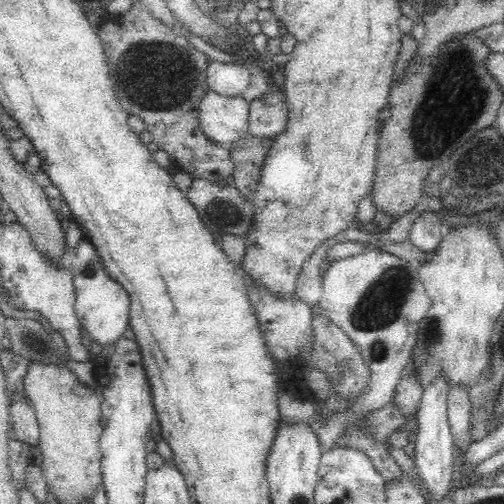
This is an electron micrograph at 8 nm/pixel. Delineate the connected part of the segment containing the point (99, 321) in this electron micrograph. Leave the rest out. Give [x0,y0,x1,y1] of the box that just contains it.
[69,237,130,347]

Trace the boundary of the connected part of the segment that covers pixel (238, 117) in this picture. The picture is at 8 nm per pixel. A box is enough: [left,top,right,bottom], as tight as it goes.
[198,90,249,148]

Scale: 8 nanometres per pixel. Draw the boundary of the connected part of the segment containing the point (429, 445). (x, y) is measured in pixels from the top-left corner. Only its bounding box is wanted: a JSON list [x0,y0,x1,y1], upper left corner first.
[409,377,456,501]

